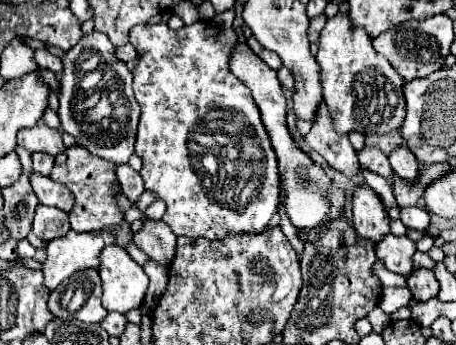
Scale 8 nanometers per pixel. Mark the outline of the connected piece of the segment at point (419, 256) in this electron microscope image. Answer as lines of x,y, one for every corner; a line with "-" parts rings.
420,251
414,253
414,269
430,269
430,271
434,271
434,267
436,267
436,263
430,259
428,253
420,253

